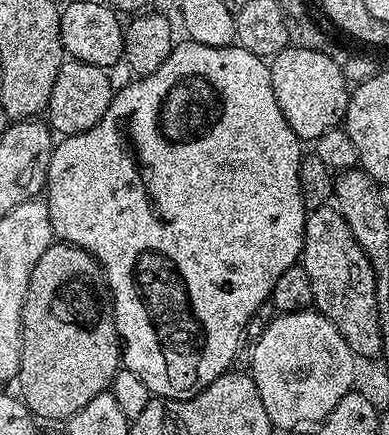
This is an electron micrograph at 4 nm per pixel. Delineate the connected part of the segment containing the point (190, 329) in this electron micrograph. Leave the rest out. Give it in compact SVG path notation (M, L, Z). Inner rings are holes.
M190 40L187 44L176 44L168 57L161 62L157 70L148 76L132 79L123 89L116 91L111 97L109 110L89 130L76 136L62 137L52 147L51 161L47 171L47 187L45 203L49 210L51 231L56 241L84 248L103 270L103 279L107 282L107 291L111 294L111 309L115 311L115 329L121 341L121 364L128 368L150 390L152 397L164 400L184 400L193 398L205 386L213 383L235 363L235 355L241 351L244 343L247 323L257 310L257 306L268 303L273 286L277 286L277 278L285 274L285 270L296 267L303 255L303 235L307 225L309 209L303 205L301 186L299 185L299 162L301 159L301 141L297 134L285 122L285 114L281 114L281 106L277 106L277 98L273 98L271 70L268 61L262 56L238 46L218 48L198 44ZM123 128L131 128L131 136L135 136L135 144L139 144L139 156L151 164L151 168L139 168L139 172L147 172L151 176L151 196L155 196L155 204L159 204L159 212L171 220L171 228L167 232L115 232L115 224L83 224L83 212L103 212L103 208L111 208L111 204L91 204L87 200L87 192L83 188L115 188L115 144L123 144L119 136L127 136Z

